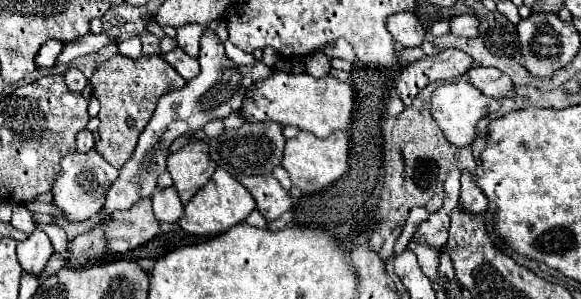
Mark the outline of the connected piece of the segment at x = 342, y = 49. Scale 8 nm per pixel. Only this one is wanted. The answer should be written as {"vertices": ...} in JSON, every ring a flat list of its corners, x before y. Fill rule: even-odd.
{"vertices":[[339,39,339,41,337,41,335,45,331,45,331,47,325,47,323,53,331,55,331,57,341,57,341,59,345,59,345,61,353,61,353,59,355,59,353,47,351,47,349,43,345,43,343,39]]}

